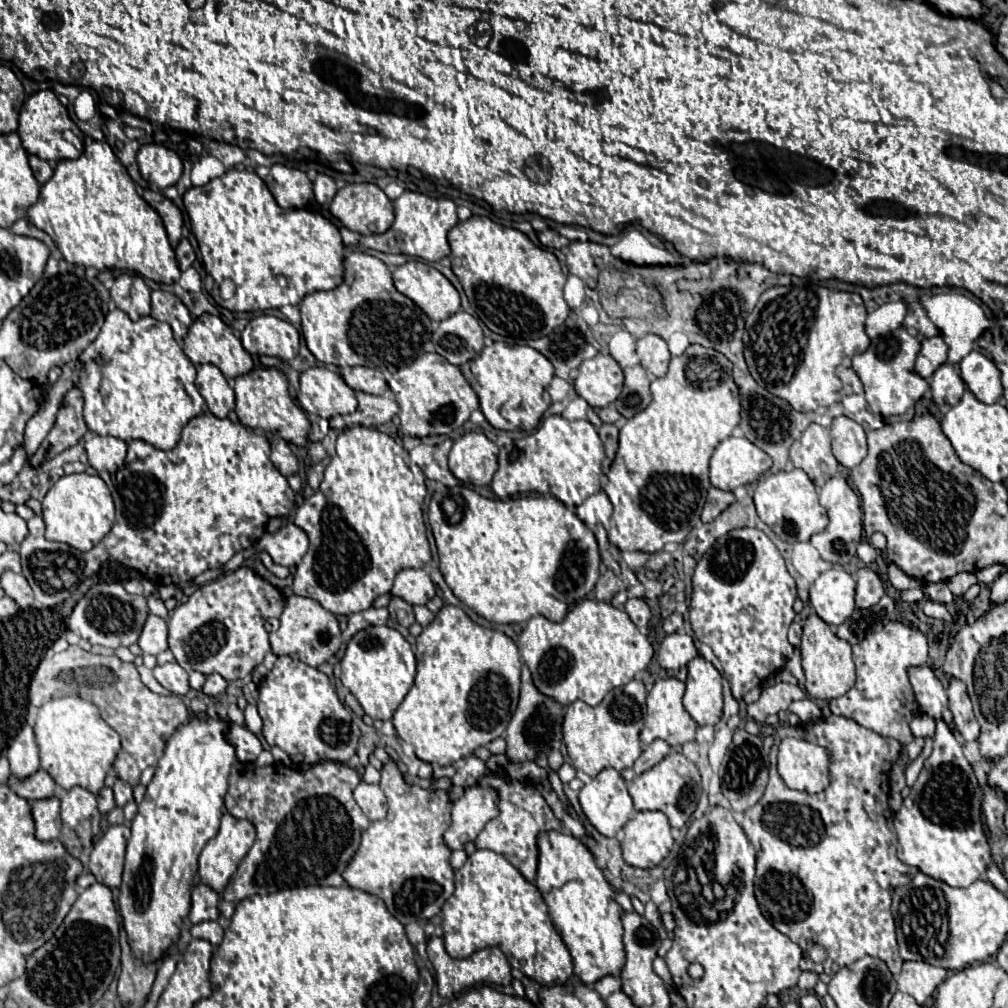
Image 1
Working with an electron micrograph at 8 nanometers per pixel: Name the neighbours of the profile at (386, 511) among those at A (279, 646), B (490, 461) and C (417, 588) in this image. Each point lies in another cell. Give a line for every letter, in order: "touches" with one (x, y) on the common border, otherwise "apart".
A: touches (319, 603)
B: apart
C: touches (393, 582)

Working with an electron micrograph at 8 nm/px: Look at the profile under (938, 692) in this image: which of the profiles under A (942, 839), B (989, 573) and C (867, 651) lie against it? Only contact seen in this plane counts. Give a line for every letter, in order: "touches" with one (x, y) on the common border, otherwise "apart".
A: touches (947, 726)
B: apart
C: touches (911, 684)

